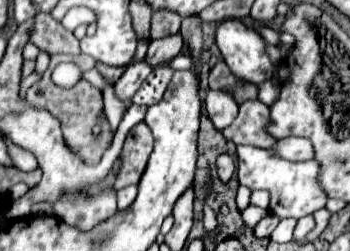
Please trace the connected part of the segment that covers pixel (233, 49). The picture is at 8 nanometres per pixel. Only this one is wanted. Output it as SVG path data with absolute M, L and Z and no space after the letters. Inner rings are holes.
M223 20L215 30L215 42L235 76L247 78L253 84L273 76L273 64L265 54L265 40L243 20Z

